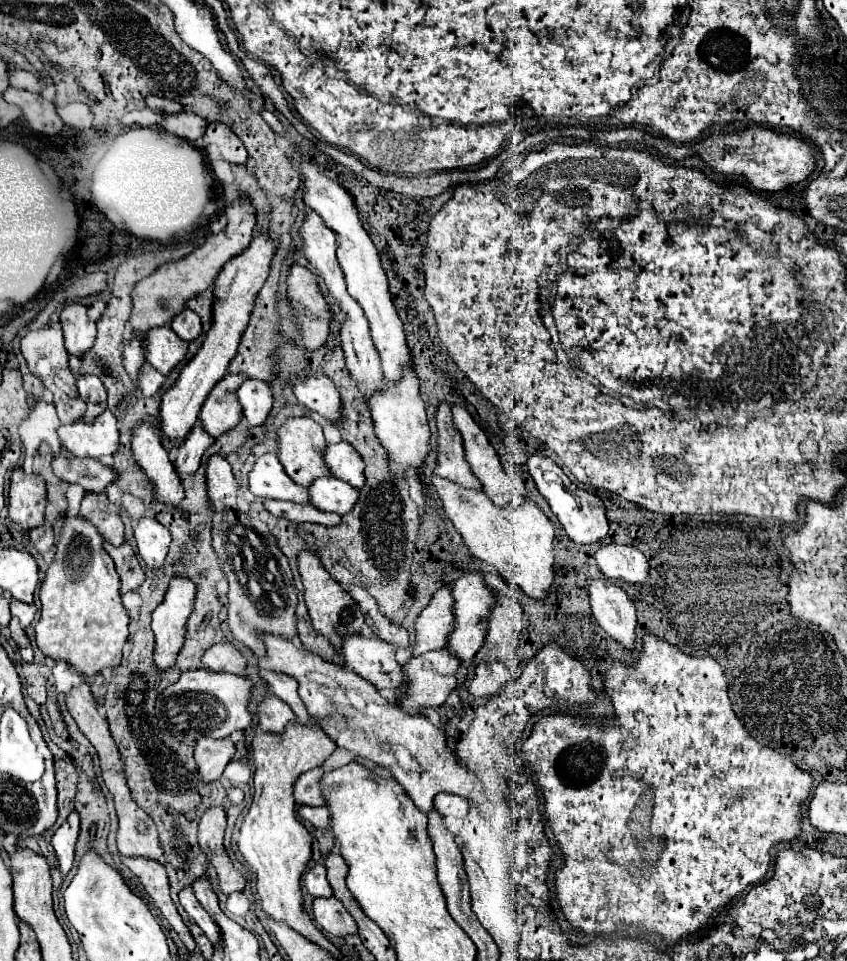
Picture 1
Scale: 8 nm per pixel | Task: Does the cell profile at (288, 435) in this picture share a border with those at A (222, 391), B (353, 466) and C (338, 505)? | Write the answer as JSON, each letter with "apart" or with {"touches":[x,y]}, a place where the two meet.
{"A":"apart","B":{"touches":[325,460]},"C":{"touches":[317,478]}}

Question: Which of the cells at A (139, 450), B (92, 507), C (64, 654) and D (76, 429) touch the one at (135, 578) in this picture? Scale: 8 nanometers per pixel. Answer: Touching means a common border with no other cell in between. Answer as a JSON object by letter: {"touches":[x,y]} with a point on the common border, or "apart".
{"A":"apart","B":{"touches":[113,544]},"C":{"touches":[114,565]},"D":"apart"}

